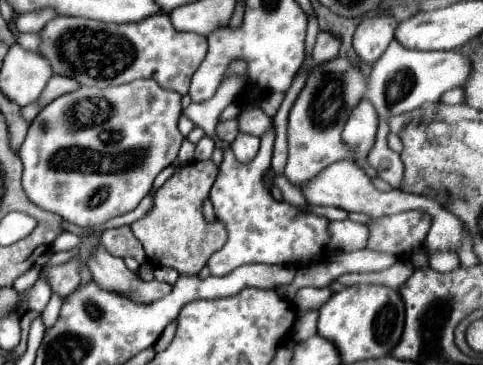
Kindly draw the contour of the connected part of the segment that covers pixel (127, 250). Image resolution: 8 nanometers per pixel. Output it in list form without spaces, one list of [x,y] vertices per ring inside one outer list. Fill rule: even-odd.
[[[122,225],[118,229],[112,229],[112,233],[109,233],[109,231],[104,232],[100,241],[104,248],[113,256],[122,259],[134,257],[138,263],[144,263],[146,261],[146,253],[144,253],[140,241],[132,235],[132,231],[130,231],[130,226],[128,225]],[[109,234],[111,237],[107,237]]]

